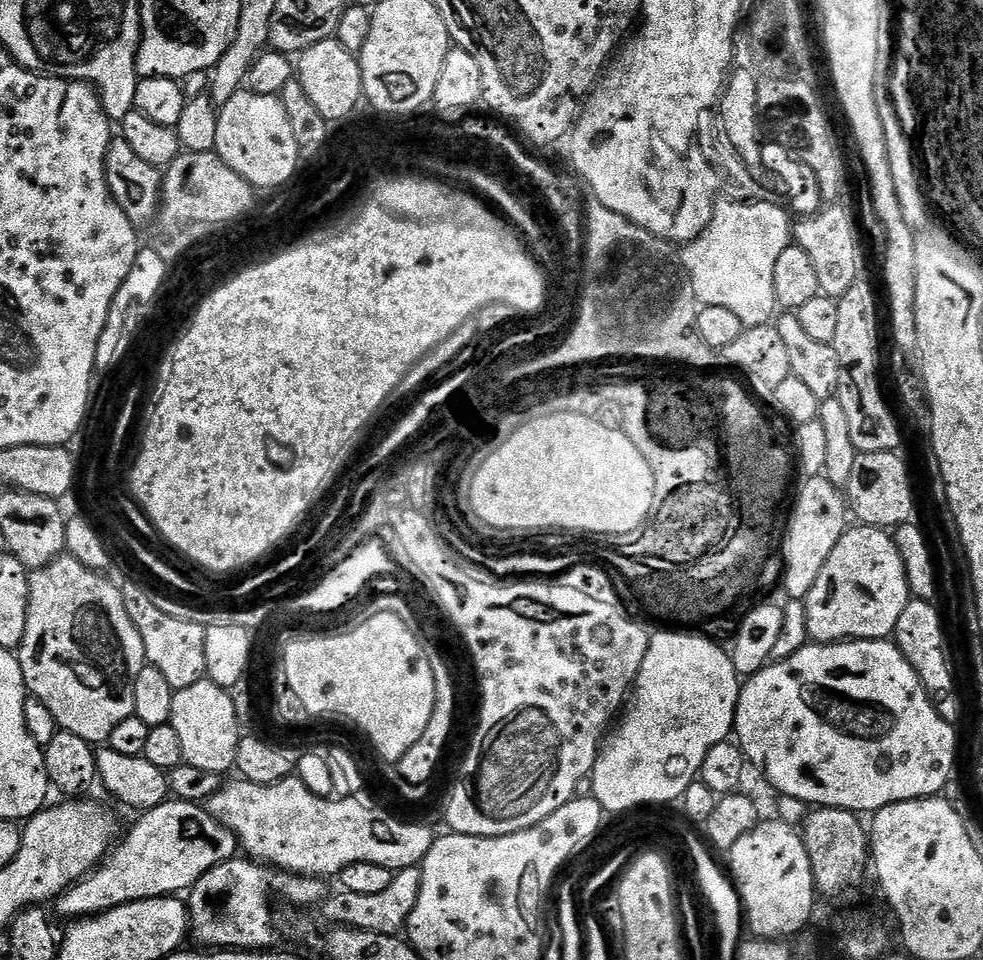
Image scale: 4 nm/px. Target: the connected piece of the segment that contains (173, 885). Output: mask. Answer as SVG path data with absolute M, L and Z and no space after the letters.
M169 798L151 808L149 812L143 813L139 819L140 821L129 830L128 837L126 832L123 839L109 851L101 863L84 879L67 888L55 901L57 917L65 916L65 921L75 922L85 916L97 916L130 902L187 893L198 882L198 878L202 878L202 874L237 855L238 841L235 834L226 826L222 826L218 818L210 815L207 807L194 802Z

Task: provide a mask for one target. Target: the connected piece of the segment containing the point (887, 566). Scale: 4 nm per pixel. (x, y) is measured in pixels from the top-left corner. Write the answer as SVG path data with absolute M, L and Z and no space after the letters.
M849 527L838 546L830 550L818 582L814 582L810 594L803 599L808 639L818 644L889 639L909 599L906 566L895 539L882 528Z

